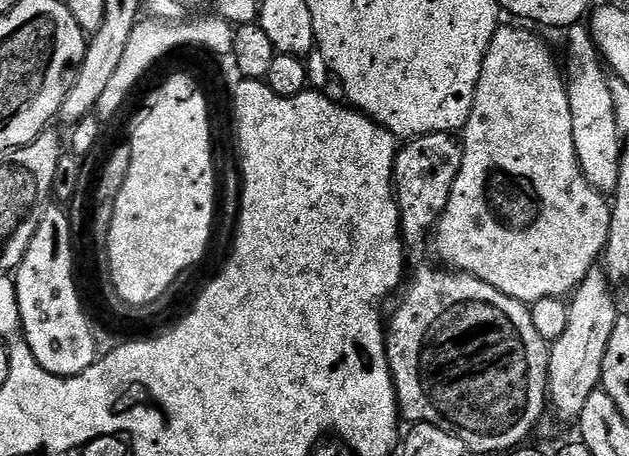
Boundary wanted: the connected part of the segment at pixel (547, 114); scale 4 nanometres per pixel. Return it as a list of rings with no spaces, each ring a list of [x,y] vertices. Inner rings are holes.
[[[498,25],[495,36],[487,48],[487,56],[483,60],[483,72],[479,76],[479,84],[475,92],[475,100],[471,108],[471,116],[463,131],[463,164],[459,168],[459,176],[451,188],[451,200],[447,200],[447,208],[441,214],[435,227],[437,234],[437,254],[446,267],[457,272],[473,274],[479,280],[491,284],[499,292],[511,296],[515,300],[532,304],[545,297],[564,299],[572,295],[581,281],[602,261],[607,232],[611,232],[613,212],[606,195],[600,194],[583,176],[583,168],[579,164],[579,156],[575,152],[575,132],[571,128],[571,108],[569,107],[569,88],[563,77],[563,70],[557,67],[549,46],[537,34],[529,30],[520,30],[517,26]]]

